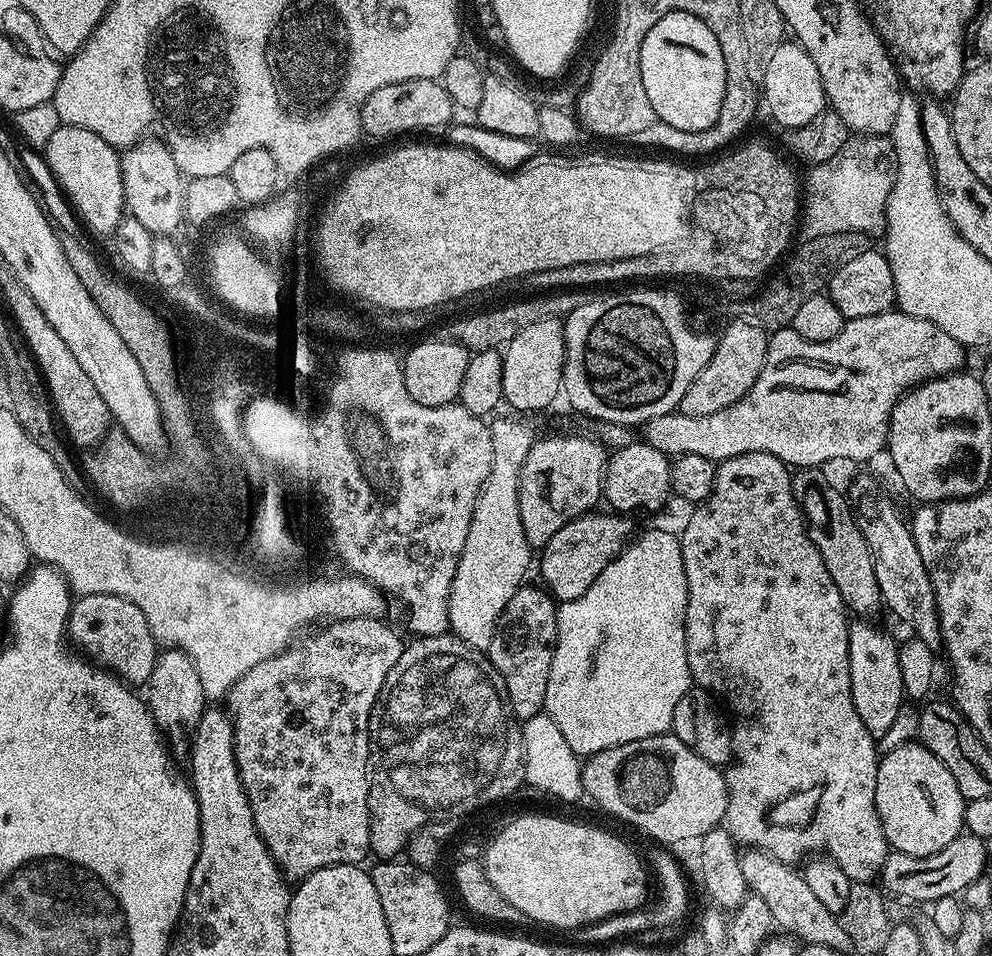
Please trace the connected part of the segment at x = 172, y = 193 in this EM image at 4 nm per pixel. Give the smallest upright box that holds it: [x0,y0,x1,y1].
[120,139,185,237]

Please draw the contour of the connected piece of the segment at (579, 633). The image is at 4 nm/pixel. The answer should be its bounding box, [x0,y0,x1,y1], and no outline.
[544,528,694,758]

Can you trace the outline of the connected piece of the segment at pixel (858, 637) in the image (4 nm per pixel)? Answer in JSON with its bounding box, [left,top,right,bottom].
[848,622,906,737]

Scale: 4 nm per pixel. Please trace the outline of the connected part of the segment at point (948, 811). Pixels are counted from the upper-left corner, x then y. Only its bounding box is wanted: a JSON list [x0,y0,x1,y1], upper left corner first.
[876,744,966,856]

